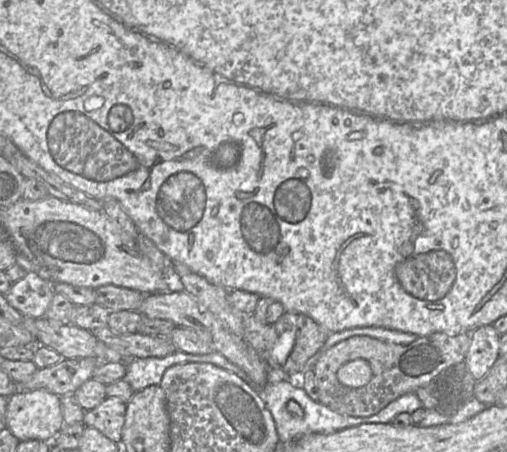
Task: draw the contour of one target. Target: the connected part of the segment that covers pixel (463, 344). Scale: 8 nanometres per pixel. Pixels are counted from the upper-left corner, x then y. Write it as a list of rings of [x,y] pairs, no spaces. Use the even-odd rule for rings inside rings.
[[[436,332],[418,336],[409,344],[389,343],[364,335],[344,339],[325,351],[314,365],[319,402],[342,415],[375,415],[400,396],[415,393],[417,389],[425,387],[446,368],[465,361],[471,343],[470,334],[450,335]],[[355,359],[366,360],[372,370],[369,383],[358,388],[345,386],[337,378],[338,369]]]

